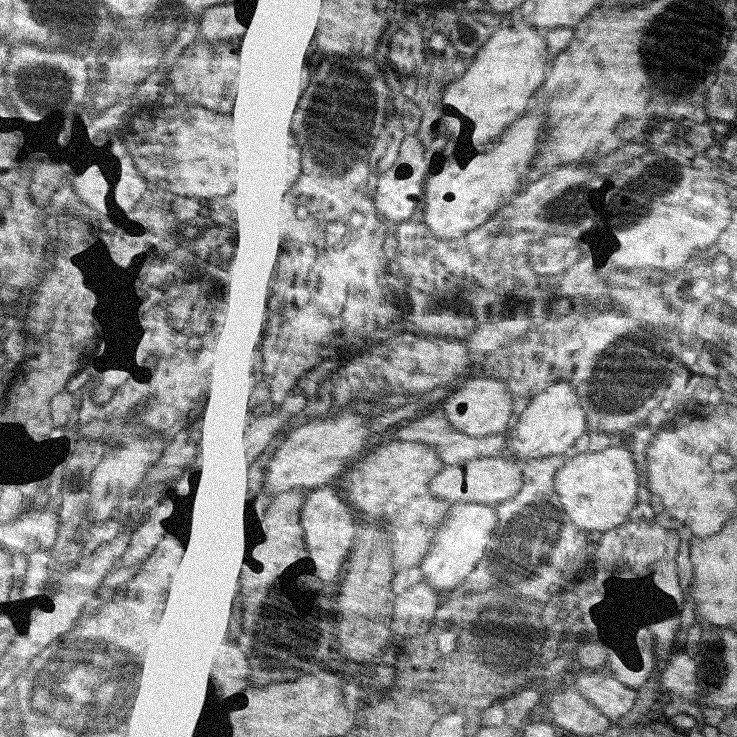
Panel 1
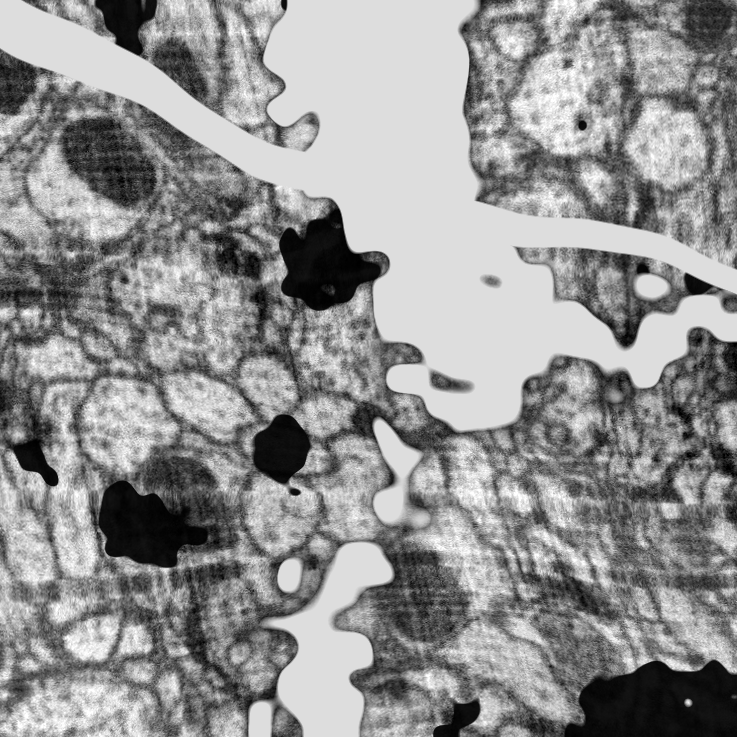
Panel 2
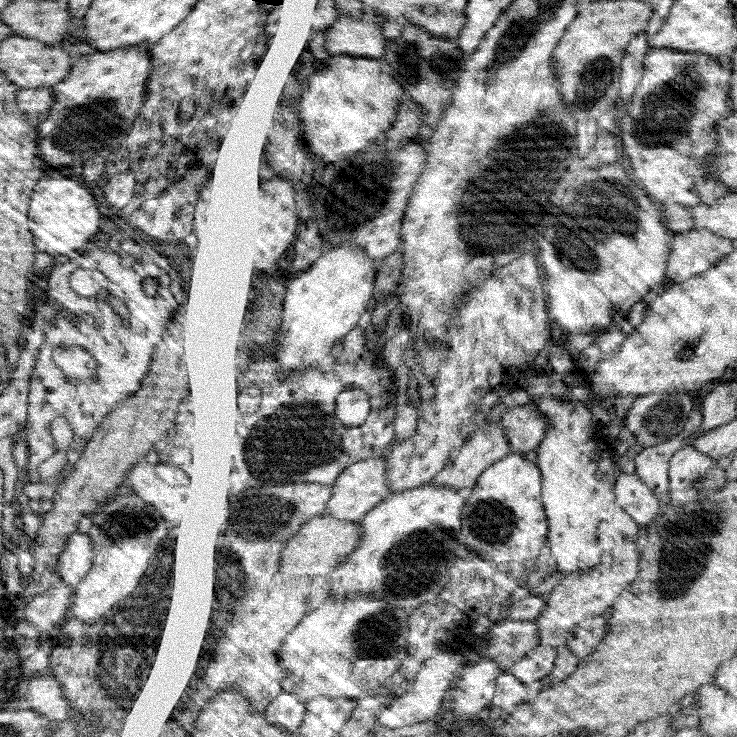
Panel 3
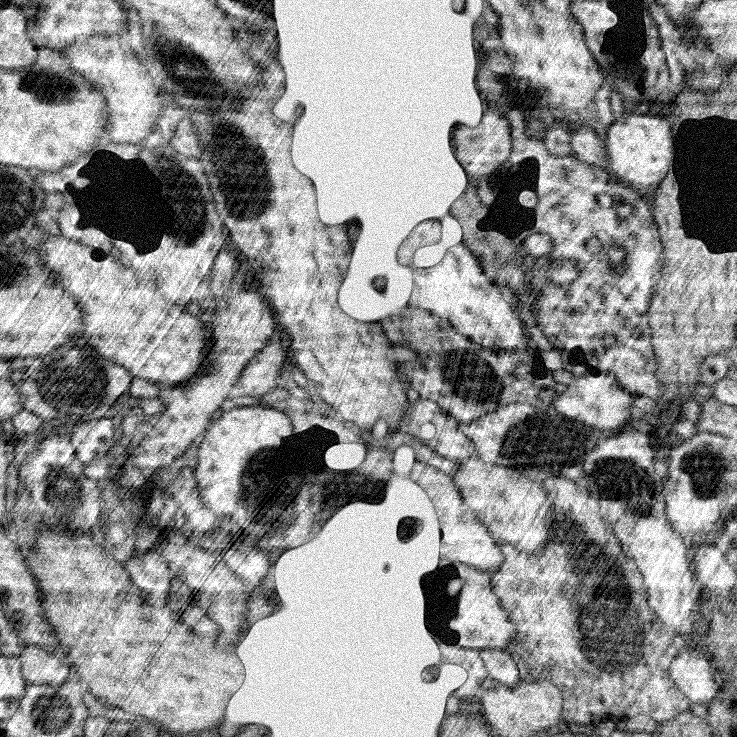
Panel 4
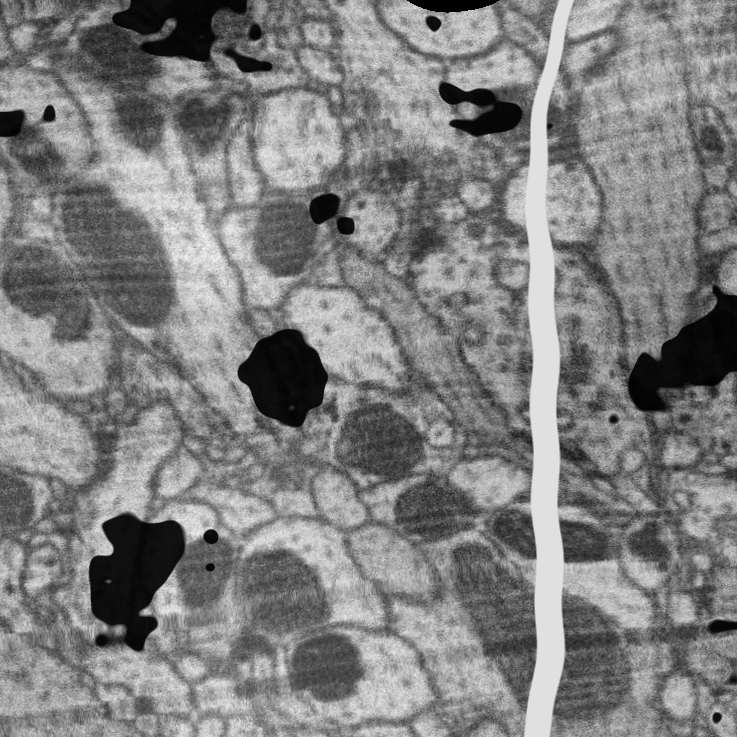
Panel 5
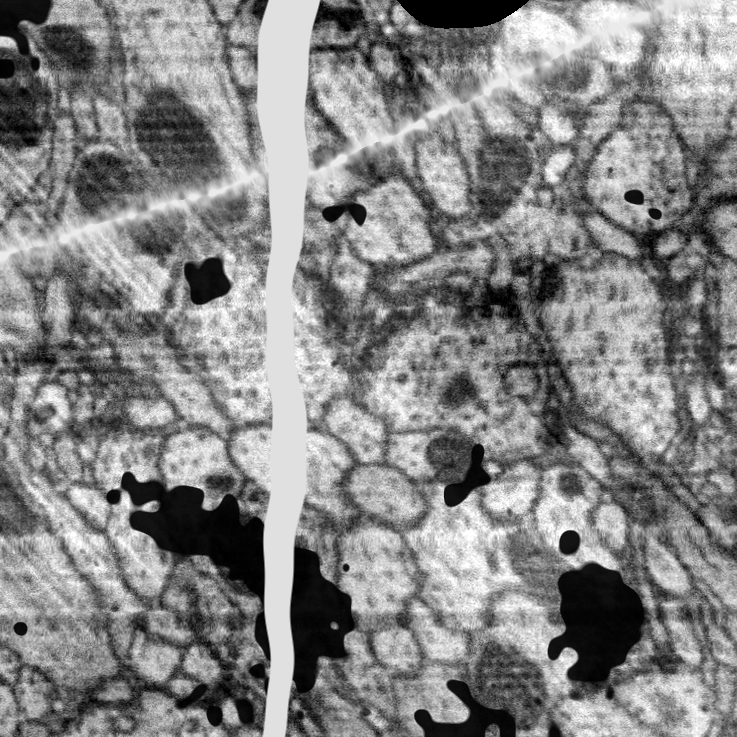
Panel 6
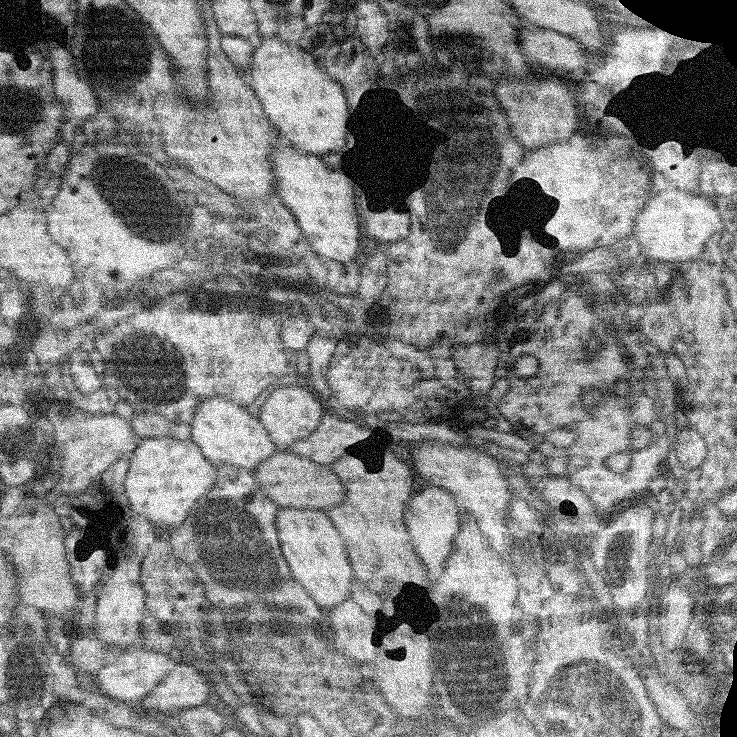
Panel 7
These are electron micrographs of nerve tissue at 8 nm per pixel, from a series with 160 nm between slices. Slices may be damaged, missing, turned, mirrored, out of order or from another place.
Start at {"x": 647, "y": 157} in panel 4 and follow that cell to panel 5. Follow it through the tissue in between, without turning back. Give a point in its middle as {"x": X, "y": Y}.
{"x": 561, "y": 202}

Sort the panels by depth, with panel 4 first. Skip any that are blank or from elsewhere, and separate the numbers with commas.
4, 5, 3, 6, 2, 7, 1

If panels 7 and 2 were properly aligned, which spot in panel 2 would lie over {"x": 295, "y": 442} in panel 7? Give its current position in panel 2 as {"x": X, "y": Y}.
{"x": 261, "y": 409}

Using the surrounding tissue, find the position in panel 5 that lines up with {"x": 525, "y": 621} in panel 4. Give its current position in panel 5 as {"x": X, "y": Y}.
{"x": 468, "y": 685}

